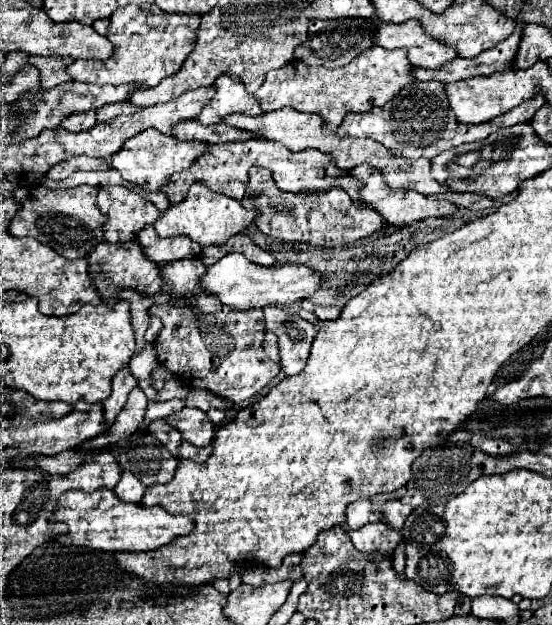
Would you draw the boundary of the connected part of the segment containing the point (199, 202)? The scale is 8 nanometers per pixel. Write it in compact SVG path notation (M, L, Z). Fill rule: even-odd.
M191 186L187 198L179 202L179 206L169 206L167 212L161 214L161 218L155 222L155 230L161 238L169 236L189 236L193 242L201 246L211 246L211 244L225 244L231 236L247 232L251 222L255 220L255 210L245 210L237 200L217 194L213 190L207 190L207 186Z

